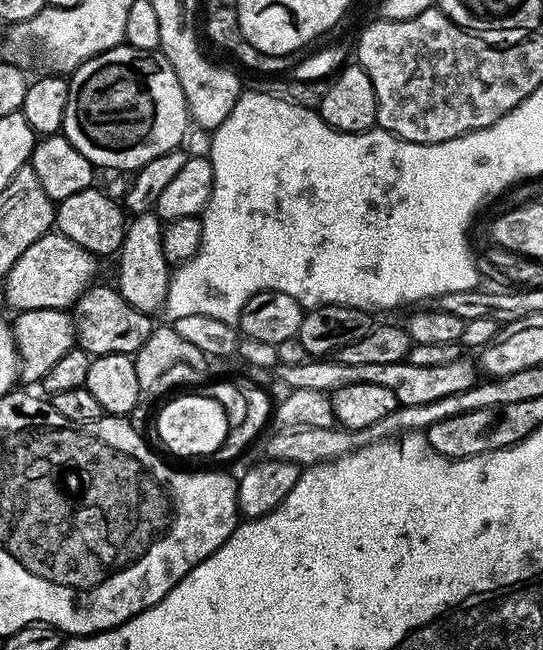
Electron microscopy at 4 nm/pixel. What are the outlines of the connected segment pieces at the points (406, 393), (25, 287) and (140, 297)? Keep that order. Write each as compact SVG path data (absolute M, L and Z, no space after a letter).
M309 358L298 366L277 364L274 375L291 390L318 390L329 394L337 392L342 386L351 384L369 384L370 386L386 386L390 394L394 394L397 405L422 406L426 402L438 402L438 398L446 398L446 394L462 394L462 390L470 390L478 382L478 368L467 358L442 362L442 366L414 366L407 360L390 362L386 366L367 363L363 366L350 366L339 358Z
M53 230L38 238L38 242L34 242L34 246L30 246L30 250L26 250L26 254L22 254L22 258L18 258L7 276L3 277L4 300L16 308L17 313L43 308L71 309L76 299L93 283L95 263L97 261L91 252L82 250L82 246Z
M155 211L133 215L127 221L124 241L115 261L116 291L122 294L122 298L126 298L126 302L130 302L130 306L134 306L134 310L145 314L156 314L163 309L172 277L170 265L166 262L166 254L162 254L163 229L164 224Z

